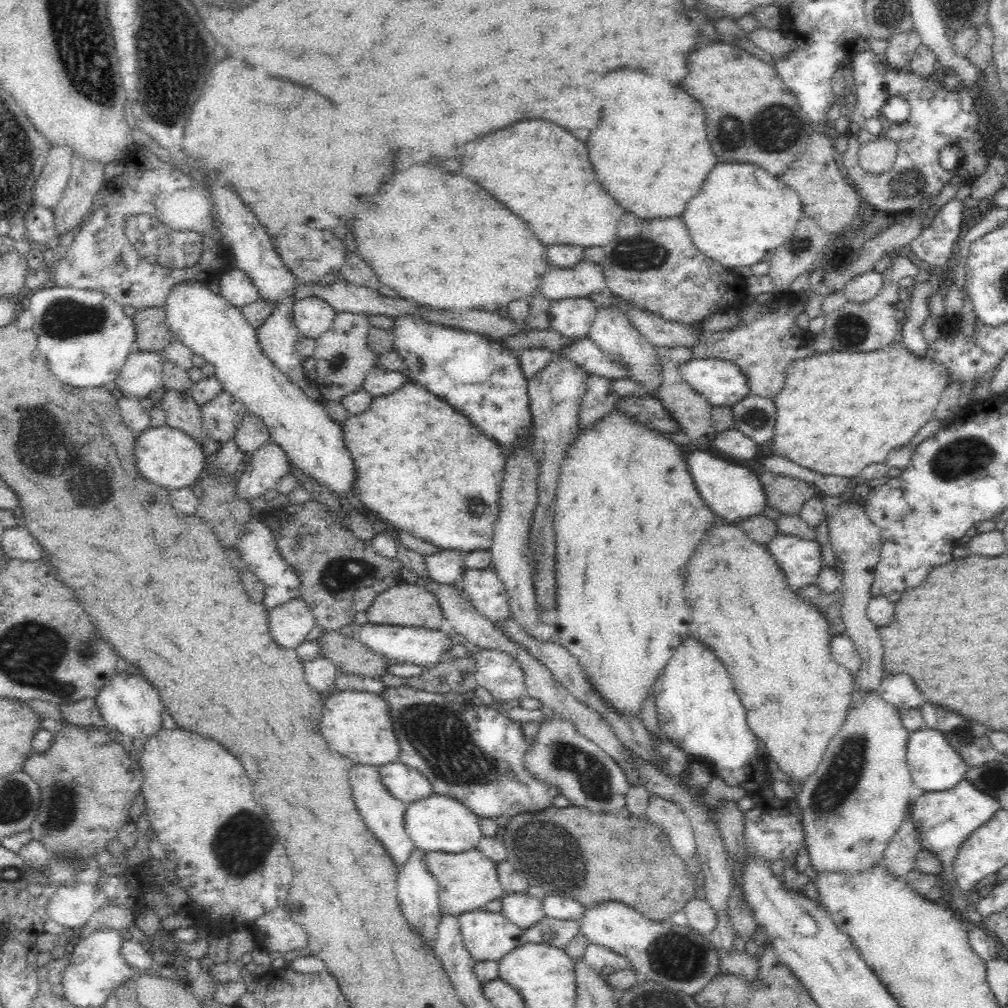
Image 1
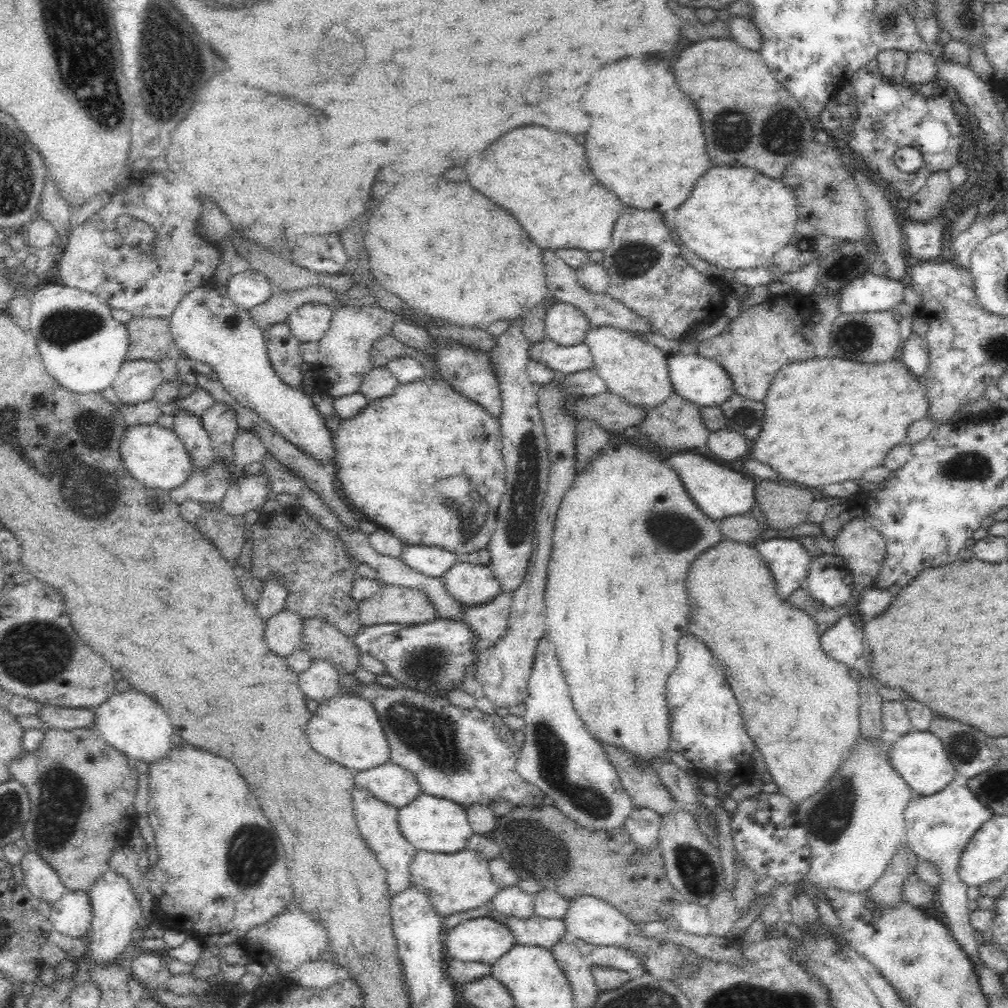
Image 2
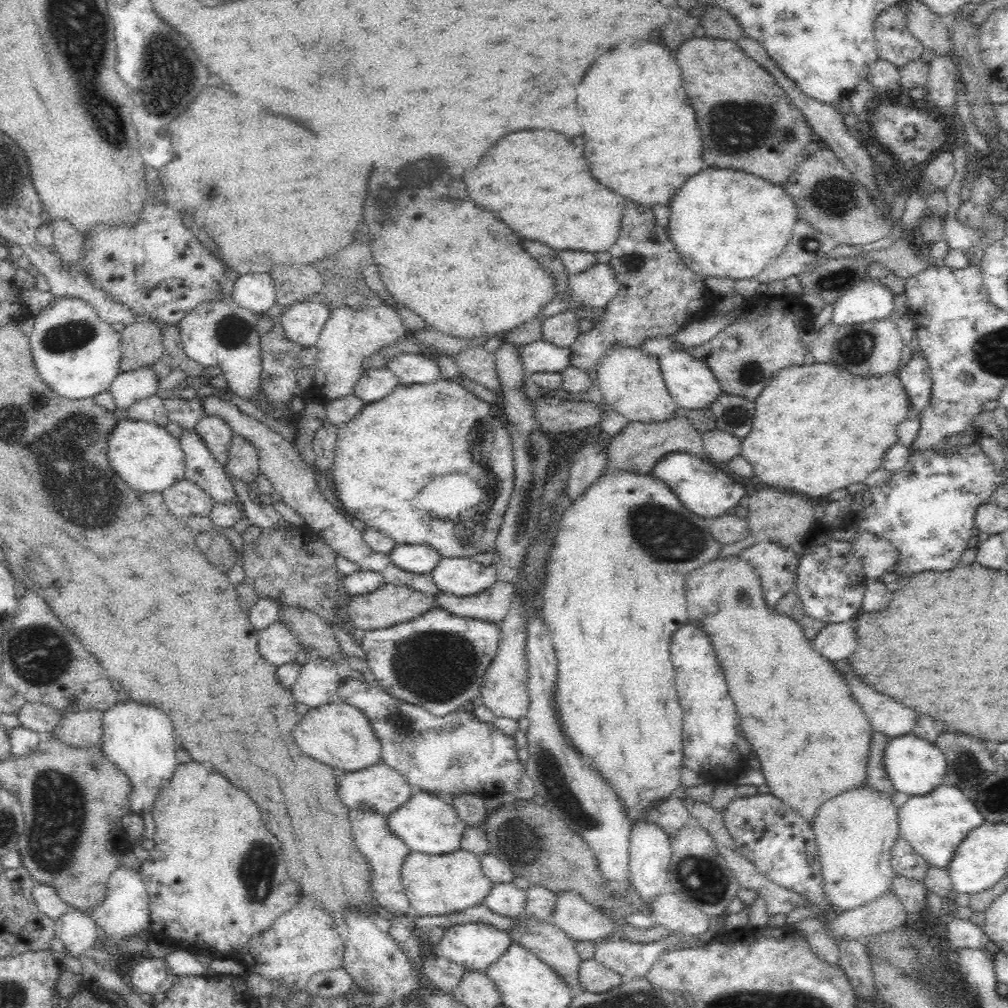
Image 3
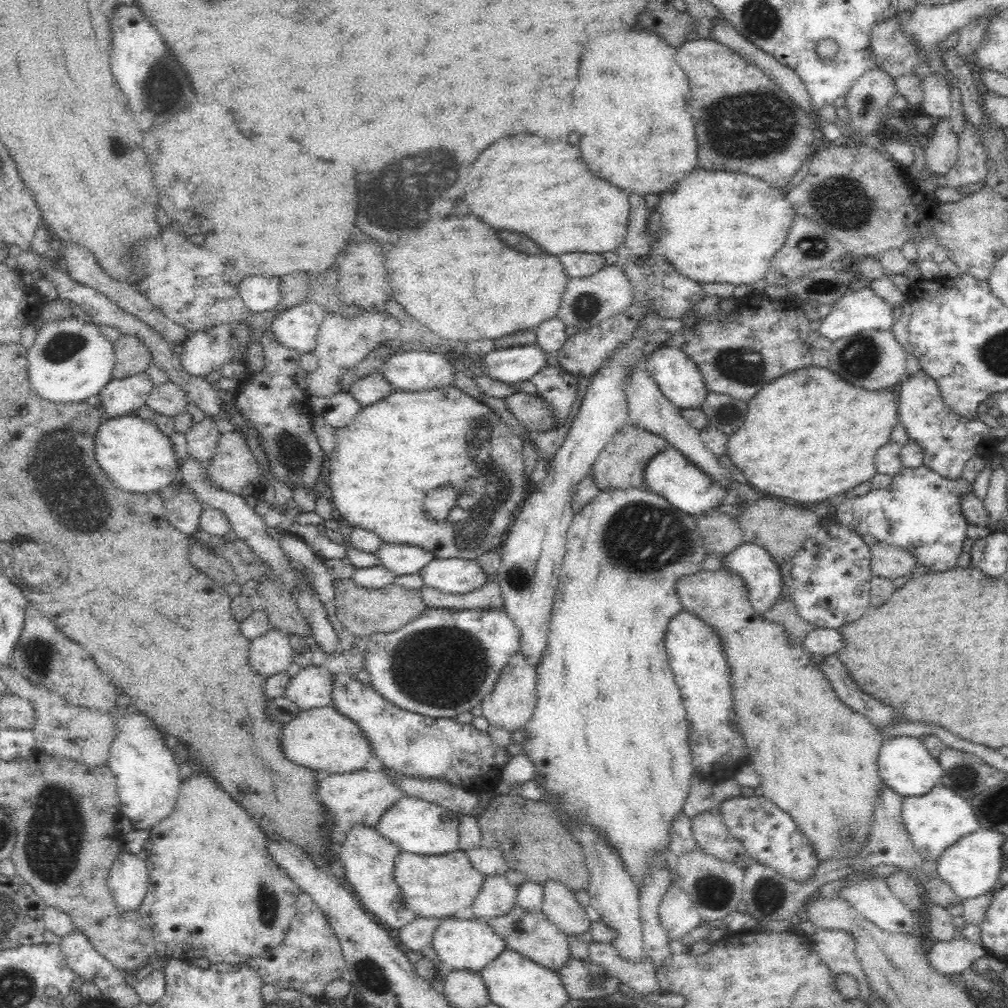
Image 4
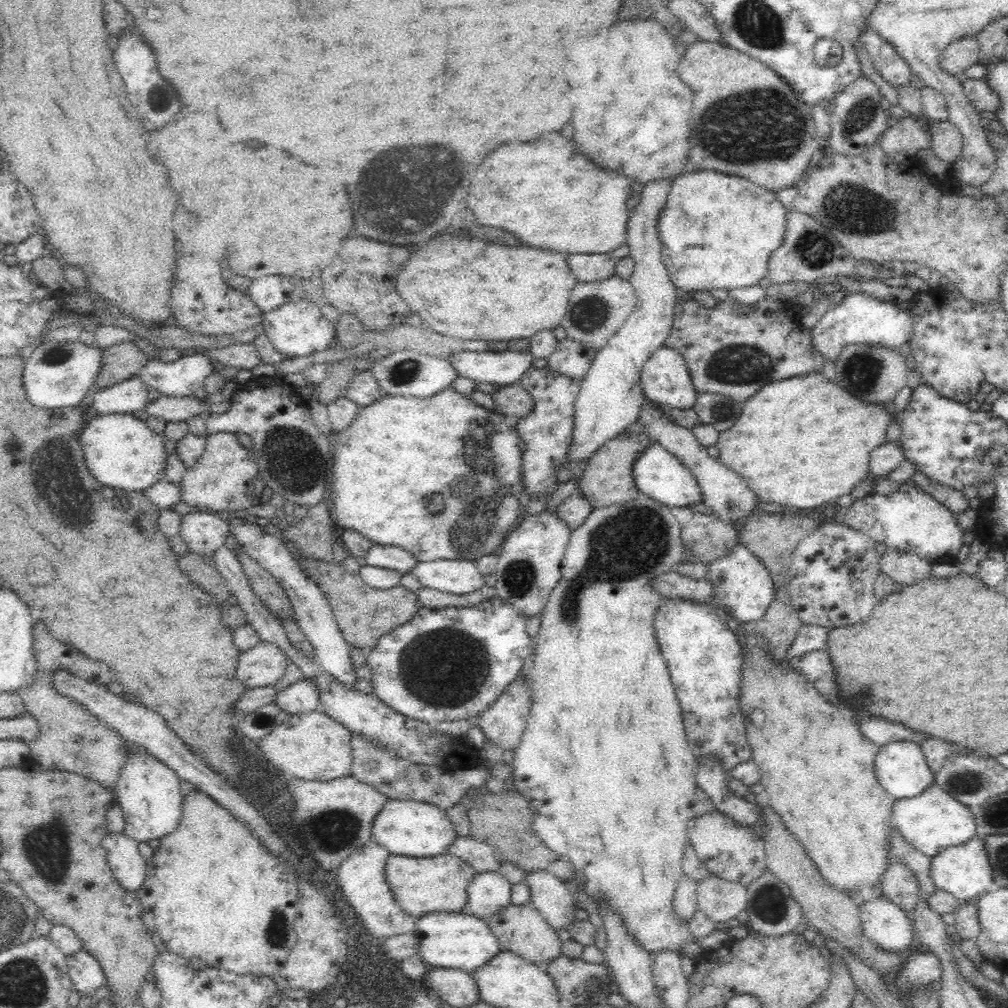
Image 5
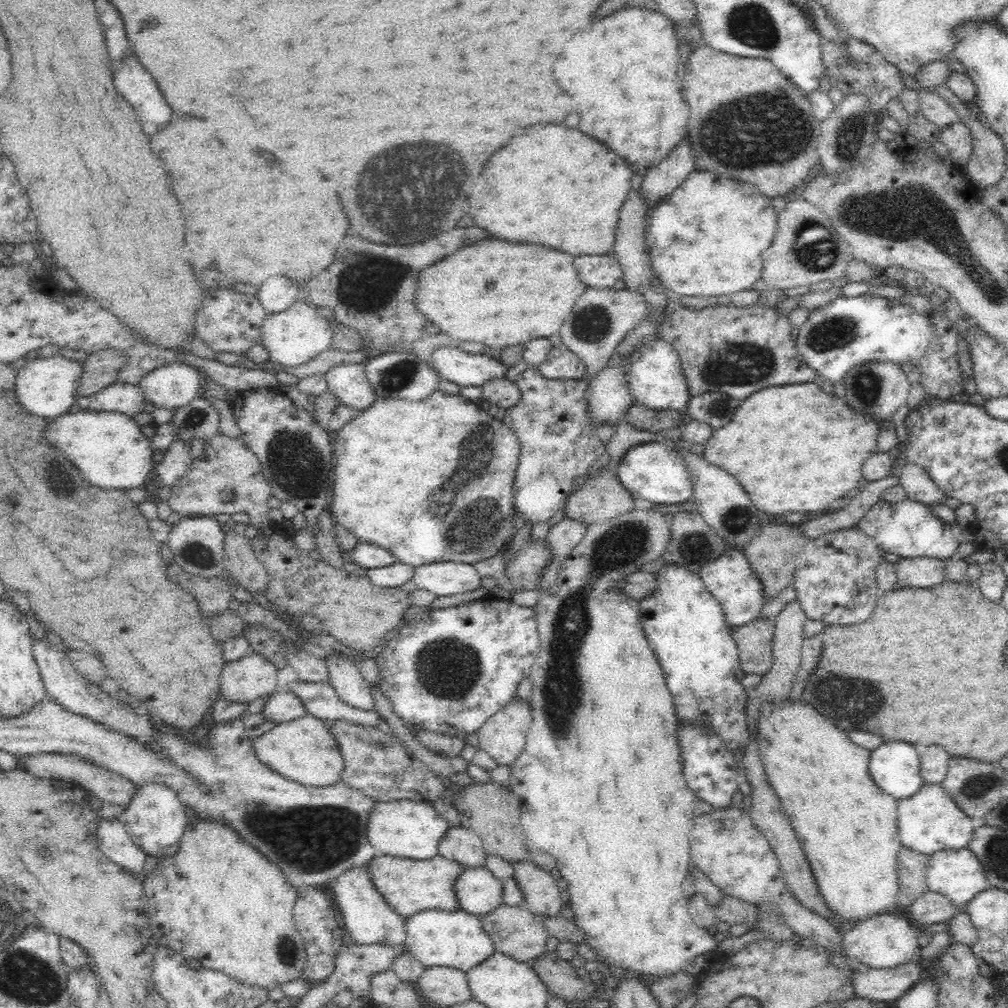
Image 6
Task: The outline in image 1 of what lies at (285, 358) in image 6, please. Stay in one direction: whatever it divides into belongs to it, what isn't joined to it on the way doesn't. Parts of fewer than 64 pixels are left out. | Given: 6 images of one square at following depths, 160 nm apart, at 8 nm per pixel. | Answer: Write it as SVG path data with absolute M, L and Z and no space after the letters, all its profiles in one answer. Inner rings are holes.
M306 298L295 302L293 310L294 324L298 327L299 336L313 339L332 327L336 314L333 305L320 298Z

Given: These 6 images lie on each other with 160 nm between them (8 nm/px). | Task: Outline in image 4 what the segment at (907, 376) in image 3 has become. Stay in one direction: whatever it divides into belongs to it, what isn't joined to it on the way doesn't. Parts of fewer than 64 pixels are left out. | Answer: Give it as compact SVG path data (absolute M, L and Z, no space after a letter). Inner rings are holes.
M919 371L908 380L898 385L899 422L906 428L908 442L918 443L924 451L923 464L940 476L958 480L966 462L974 455L980 457L992 455L1000 438L993 436L991 428L977 418L962 418L951 412L939 391L937 382Z

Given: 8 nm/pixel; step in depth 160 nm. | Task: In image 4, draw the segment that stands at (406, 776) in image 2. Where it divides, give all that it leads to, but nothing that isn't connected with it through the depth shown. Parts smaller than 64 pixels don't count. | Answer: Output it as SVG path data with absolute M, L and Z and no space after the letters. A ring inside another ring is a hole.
M358 770L346 772L346 774L334 774L326 776L316 786L318 800L326 808L326 820L332 821L332 842L344 844L348 838L347 832L356 825L375 827L380 817L392 806L404 797L404 791L393 784L393 780L383 772L370 772L370 770Z

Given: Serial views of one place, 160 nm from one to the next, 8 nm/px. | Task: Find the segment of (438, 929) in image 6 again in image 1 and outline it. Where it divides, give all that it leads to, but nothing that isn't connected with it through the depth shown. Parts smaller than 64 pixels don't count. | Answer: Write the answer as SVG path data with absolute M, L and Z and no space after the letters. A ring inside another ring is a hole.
M480 909L459 914L457 917L464 947L474 961L499 961L506 953L524 942L523 929L510 922L502 913Z

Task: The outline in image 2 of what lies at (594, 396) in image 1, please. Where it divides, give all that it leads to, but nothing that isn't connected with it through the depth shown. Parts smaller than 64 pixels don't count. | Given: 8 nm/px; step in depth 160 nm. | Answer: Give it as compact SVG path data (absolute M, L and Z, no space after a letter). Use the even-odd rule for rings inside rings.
M586 419L577 423L575 428L574 471L579 475L589 462L610 442L613 434L594 423L594 419Z

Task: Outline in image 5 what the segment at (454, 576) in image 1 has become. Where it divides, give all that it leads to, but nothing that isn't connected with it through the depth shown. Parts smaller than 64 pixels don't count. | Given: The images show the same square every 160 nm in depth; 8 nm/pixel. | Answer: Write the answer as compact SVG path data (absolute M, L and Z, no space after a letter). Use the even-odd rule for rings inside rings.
M373 543L368 552L364 554L363 563L380 568L389 568L410 574L412 566L418 564L412 553L395 546L380 546Z

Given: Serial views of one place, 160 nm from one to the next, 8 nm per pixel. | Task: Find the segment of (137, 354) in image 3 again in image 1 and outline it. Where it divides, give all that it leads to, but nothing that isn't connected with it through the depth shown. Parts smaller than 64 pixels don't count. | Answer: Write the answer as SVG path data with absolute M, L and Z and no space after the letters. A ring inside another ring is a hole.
M146 308L138 310L133 316L134 350L140 352L162 351L175 341L165 319L163 308Z

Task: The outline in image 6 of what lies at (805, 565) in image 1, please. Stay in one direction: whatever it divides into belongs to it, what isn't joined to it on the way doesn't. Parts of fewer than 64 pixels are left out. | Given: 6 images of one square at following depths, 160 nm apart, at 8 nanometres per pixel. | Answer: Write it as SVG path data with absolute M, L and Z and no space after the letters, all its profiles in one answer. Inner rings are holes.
M729 548L714 560L702 561L699 575L712 596L721 604L725 621L729 626L739 627L761 616L760 610L765 603L762 583L754 575L741 549Z

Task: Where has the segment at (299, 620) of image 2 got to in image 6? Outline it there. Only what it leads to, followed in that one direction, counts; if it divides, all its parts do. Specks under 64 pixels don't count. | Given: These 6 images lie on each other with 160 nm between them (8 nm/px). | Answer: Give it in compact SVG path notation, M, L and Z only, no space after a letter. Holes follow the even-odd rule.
M249 652L238 660L226 663L222 668L218 676L218 696L226 701L239 702L248 706L253 700L277 691L276 676L278 676L278 669L274 664L258 653Z

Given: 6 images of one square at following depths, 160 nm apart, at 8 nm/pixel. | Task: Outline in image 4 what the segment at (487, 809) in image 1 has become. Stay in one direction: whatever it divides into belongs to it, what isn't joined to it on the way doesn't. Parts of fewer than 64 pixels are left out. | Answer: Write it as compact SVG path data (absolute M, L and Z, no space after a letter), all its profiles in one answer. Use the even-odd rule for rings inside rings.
M332 674L332 704L337 712L352 718L353 722L361 729L363 736L369 742L372 755L380 759L384 767L394 769L396 773L404 776L422 779L448 779L448 781L462 788L470 788L476 784L476 792L484 792L492 788L494 782L500 781L504 766L511 759L506 749L495 746L487 733L478 732L470 724L456 724L453 718L429 718L416 712L408 712L397 708L374 690L369 684L365 686L354 676L348 674Z

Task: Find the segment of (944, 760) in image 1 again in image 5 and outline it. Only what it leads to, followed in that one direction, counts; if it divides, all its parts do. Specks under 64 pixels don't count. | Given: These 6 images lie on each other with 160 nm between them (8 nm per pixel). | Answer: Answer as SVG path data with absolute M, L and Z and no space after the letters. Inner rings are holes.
M913 741L890 742L880 747L875 756L874 769L880 787L895 800L918 796L935 782L935 775L930 771L924 753Z

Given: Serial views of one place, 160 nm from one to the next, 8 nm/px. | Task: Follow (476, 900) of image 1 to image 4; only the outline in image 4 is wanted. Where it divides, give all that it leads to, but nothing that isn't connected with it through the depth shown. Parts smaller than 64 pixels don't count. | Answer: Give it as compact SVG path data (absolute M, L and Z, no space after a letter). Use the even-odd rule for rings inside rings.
M461 849L436 856L401 851L394 862L393 875L399 886L402 901L417 917L441 919L470 907L485 878L485 875L472 866L470 859Z

